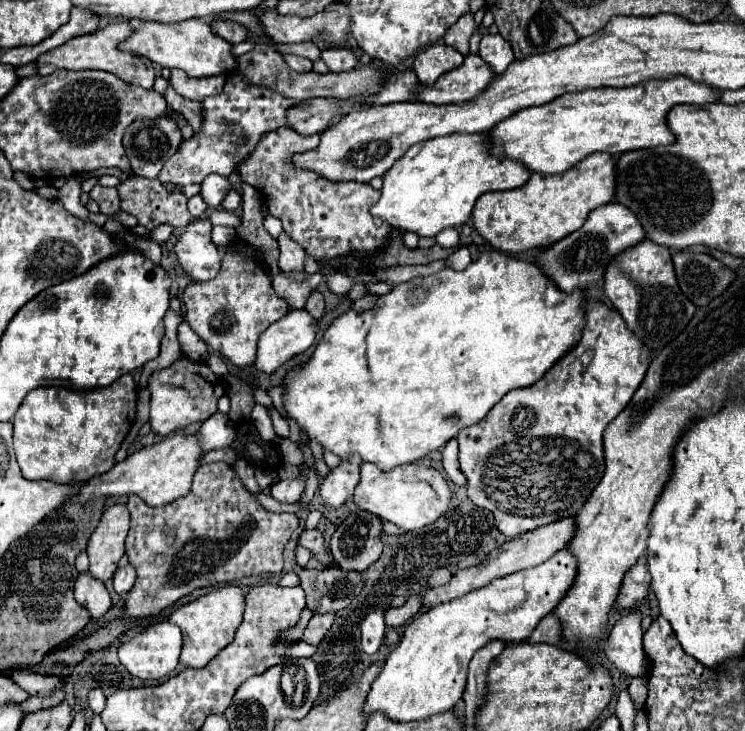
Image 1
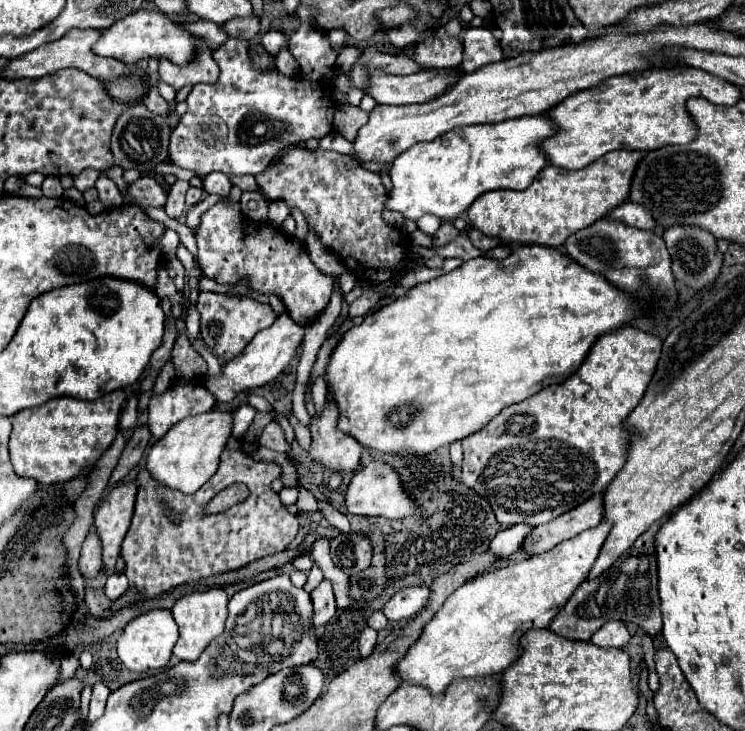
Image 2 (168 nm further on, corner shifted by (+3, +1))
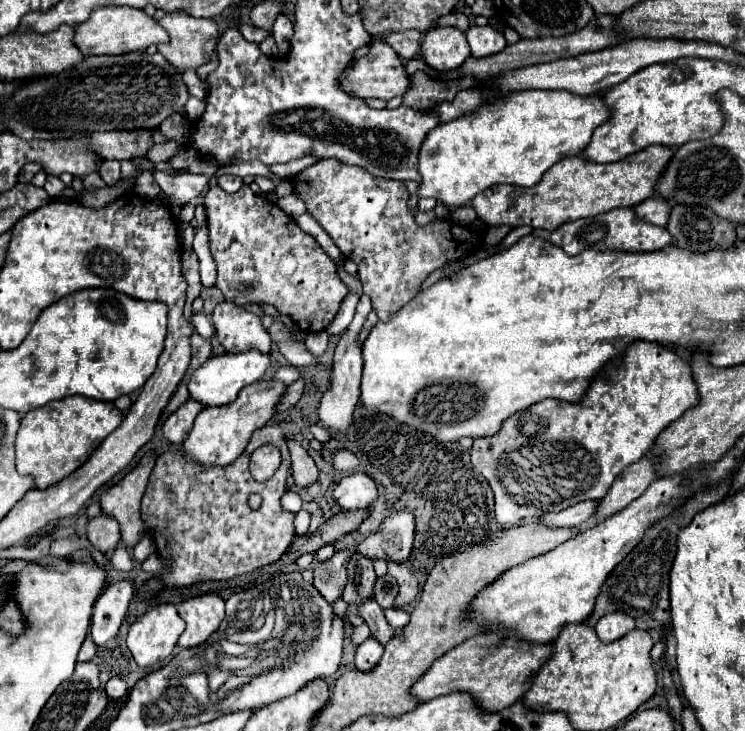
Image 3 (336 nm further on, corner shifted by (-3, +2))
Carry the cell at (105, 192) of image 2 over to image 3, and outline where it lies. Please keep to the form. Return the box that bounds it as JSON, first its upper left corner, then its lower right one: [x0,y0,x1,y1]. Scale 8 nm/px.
[100,161,120,185]

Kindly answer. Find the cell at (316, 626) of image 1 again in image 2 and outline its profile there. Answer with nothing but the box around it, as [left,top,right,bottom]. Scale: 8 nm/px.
[312,580,336,626]

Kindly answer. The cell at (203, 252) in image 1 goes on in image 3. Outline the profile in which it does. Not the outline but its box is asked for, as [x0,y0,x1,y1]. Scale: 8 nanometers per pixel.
[204,185,348,333]

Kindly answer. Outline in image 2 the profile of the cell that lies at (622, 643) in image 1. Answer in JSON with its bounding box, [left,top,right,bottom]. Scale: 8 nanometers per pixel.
[592,620,630,648]

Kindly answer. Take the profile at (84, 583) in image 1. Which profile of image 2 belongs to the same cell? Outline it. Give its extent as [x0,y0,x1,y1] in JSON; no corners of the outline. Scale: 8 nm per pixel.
[80,532,102,578]

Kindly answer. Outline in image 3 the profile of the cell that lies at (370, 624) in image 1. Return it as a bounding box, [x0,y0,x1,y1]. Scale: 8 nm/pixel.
[356,637,384,671]

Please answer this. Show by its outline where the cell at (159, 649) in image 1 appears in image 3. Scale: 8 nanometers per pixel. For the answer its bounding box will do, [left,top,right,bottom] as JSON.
[126,605,185,667]

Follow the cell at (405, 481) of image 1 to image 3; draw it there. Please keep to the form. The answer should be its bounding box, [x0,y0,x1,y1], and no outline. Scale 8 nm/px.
[332,473,378,509]

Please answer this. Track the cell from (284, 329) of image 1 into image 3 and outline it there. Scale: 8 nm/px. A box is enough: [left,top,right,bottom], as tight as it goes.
[188,349,270,407]

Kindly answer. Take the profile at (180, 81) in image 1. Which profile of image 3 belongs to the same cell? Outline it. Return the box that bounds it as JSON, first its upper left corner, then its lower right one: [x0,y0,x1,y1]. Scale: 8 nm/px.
[158,13,218,71]

